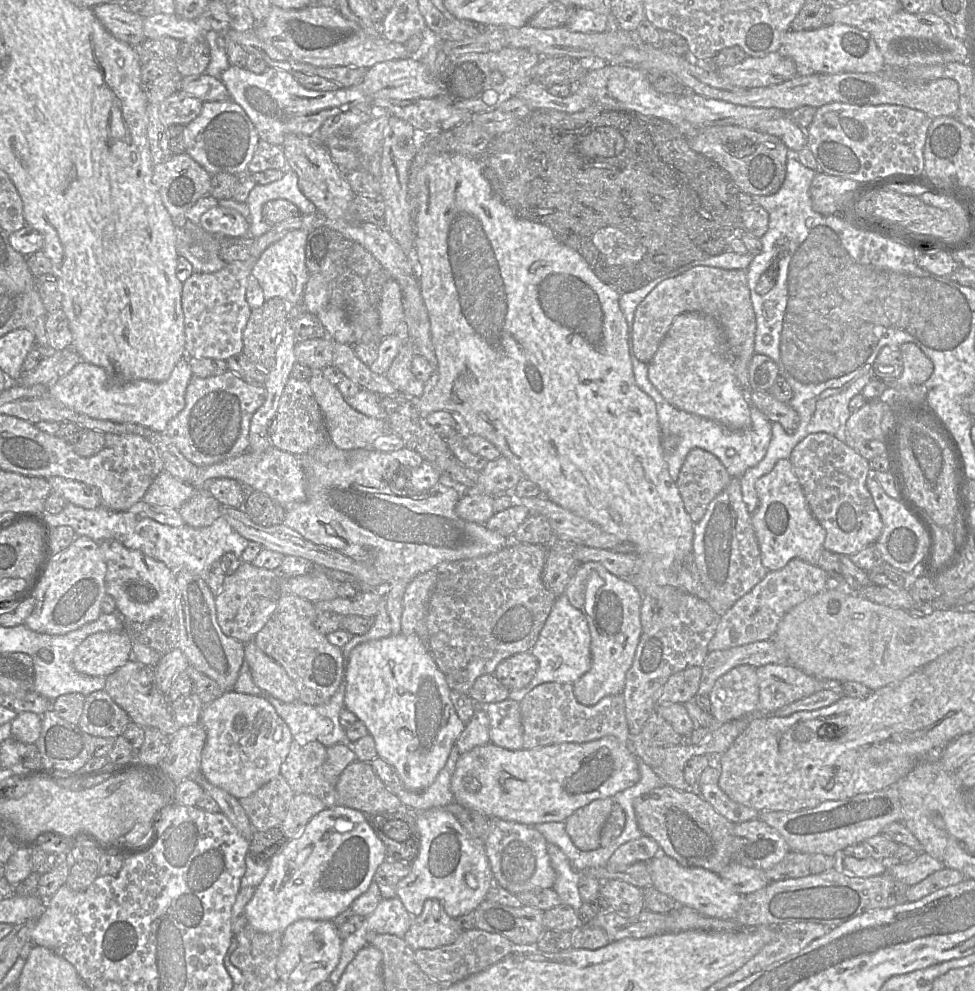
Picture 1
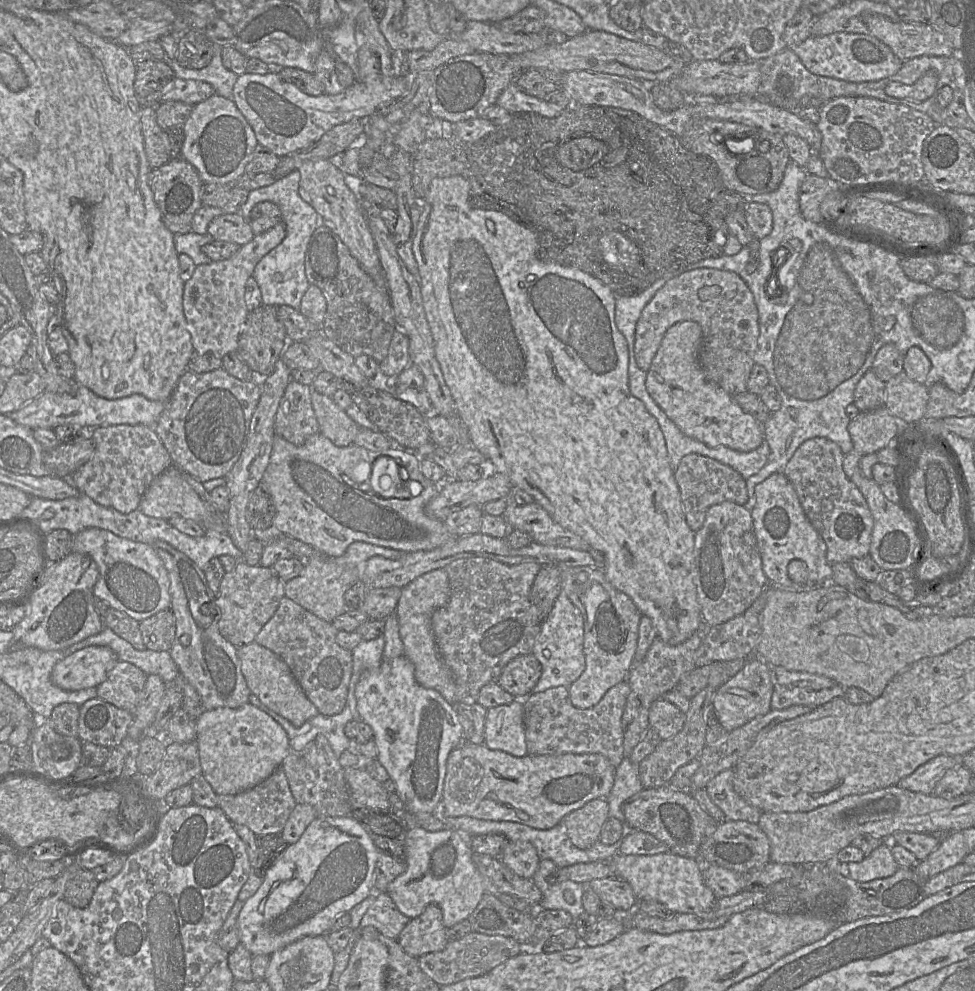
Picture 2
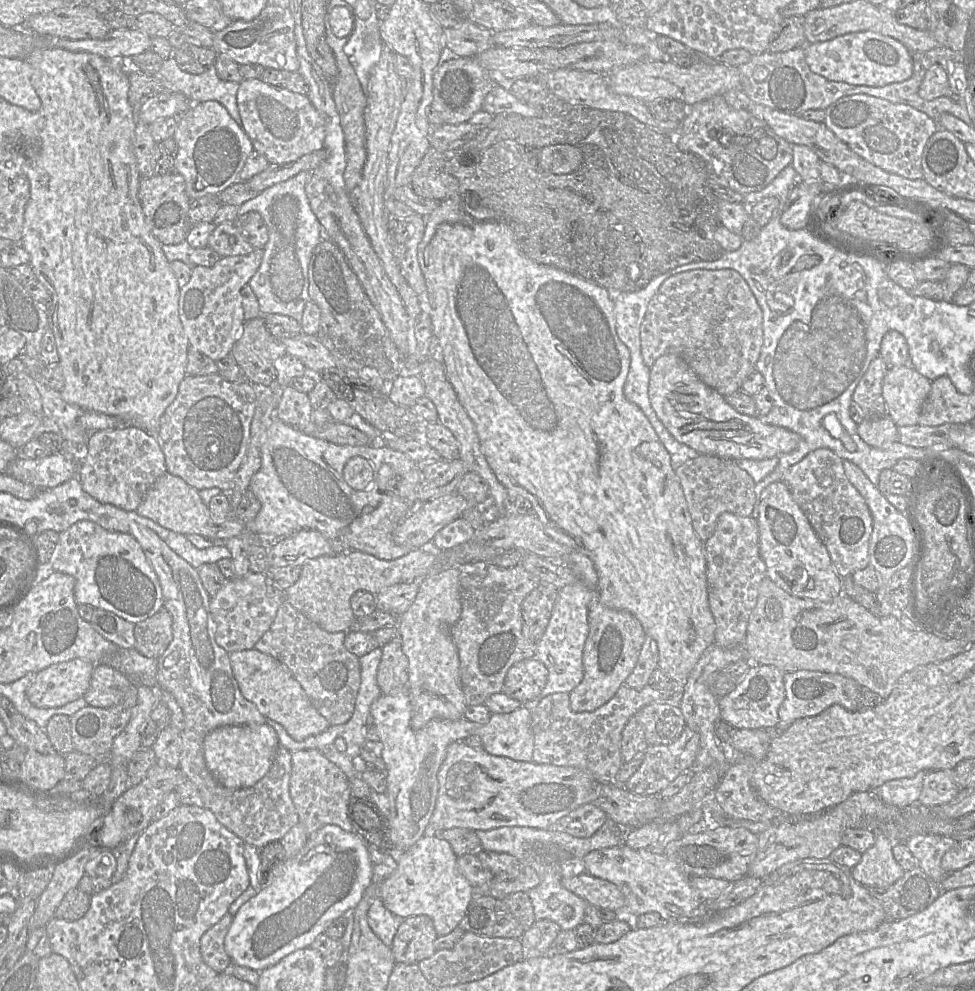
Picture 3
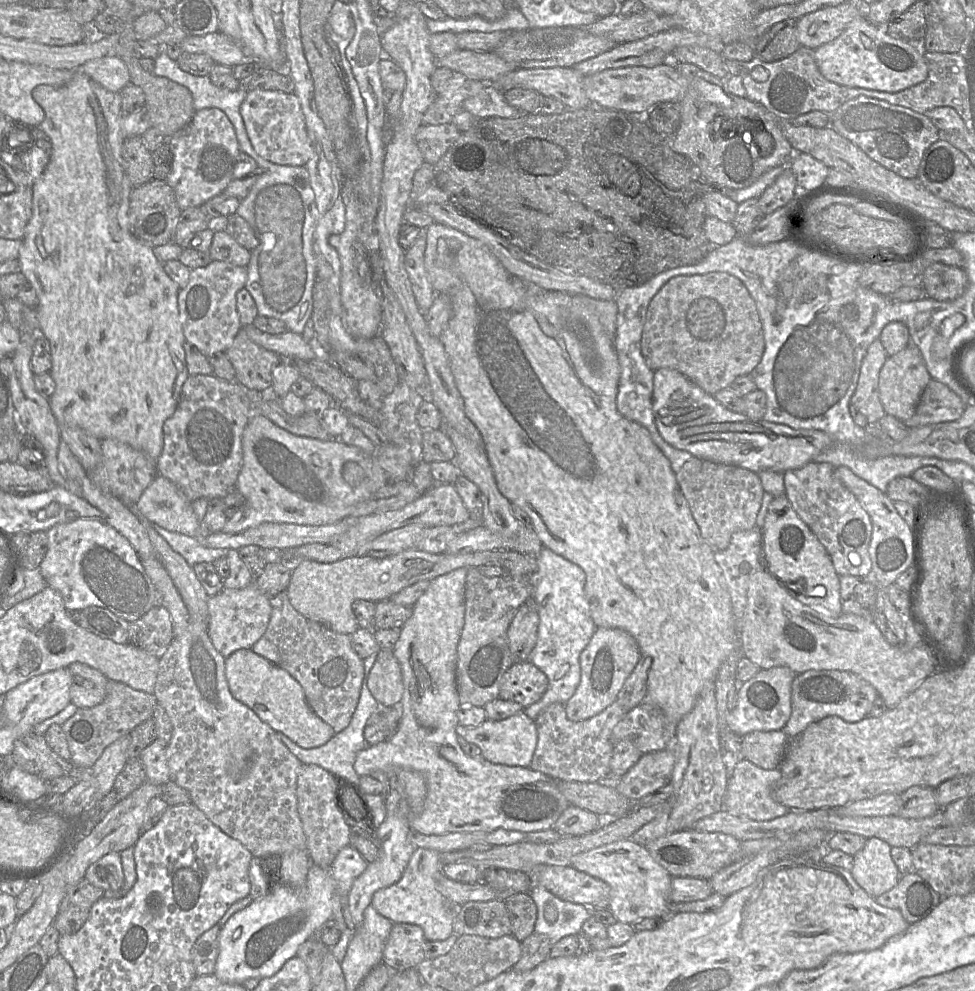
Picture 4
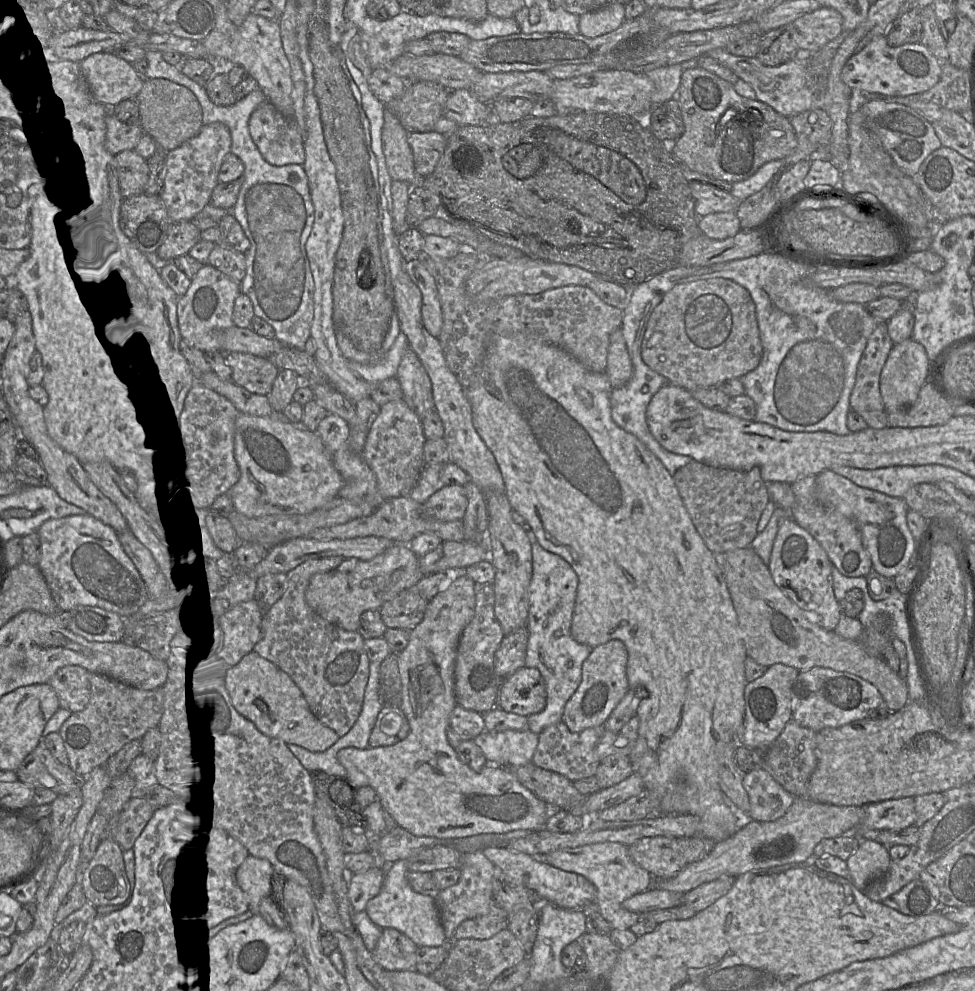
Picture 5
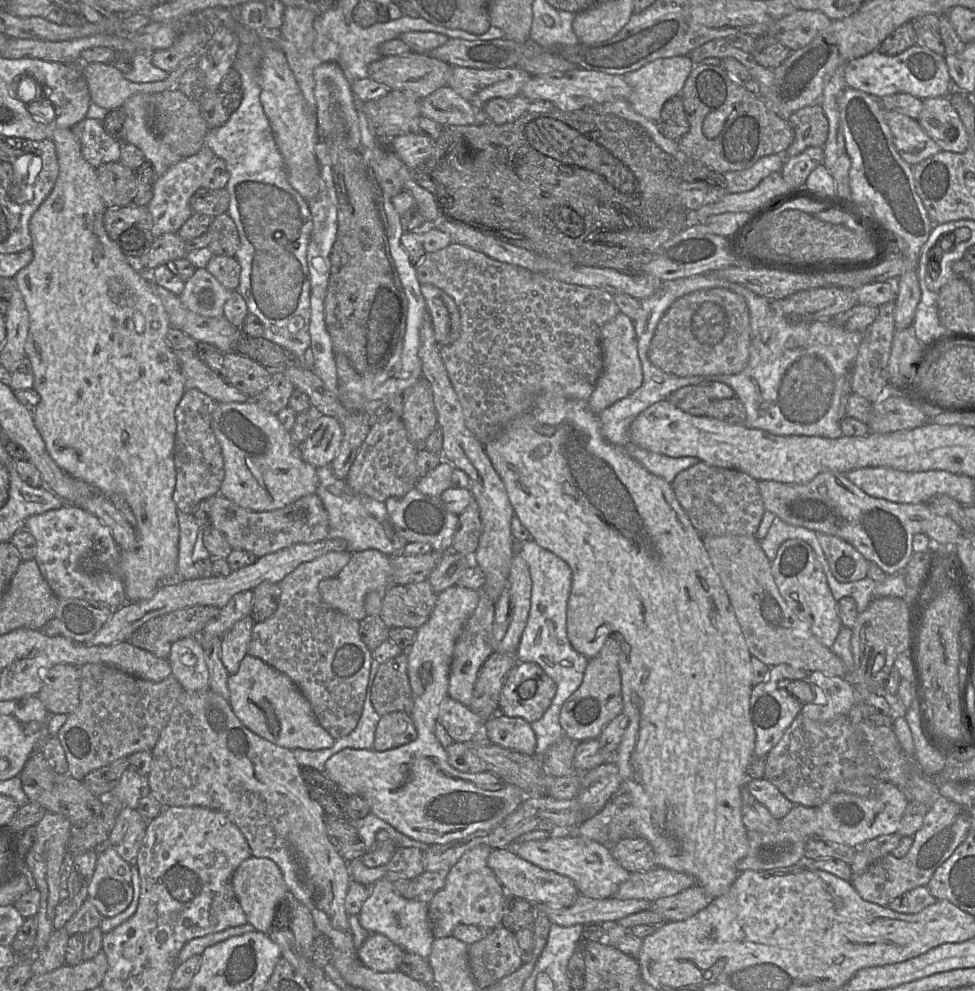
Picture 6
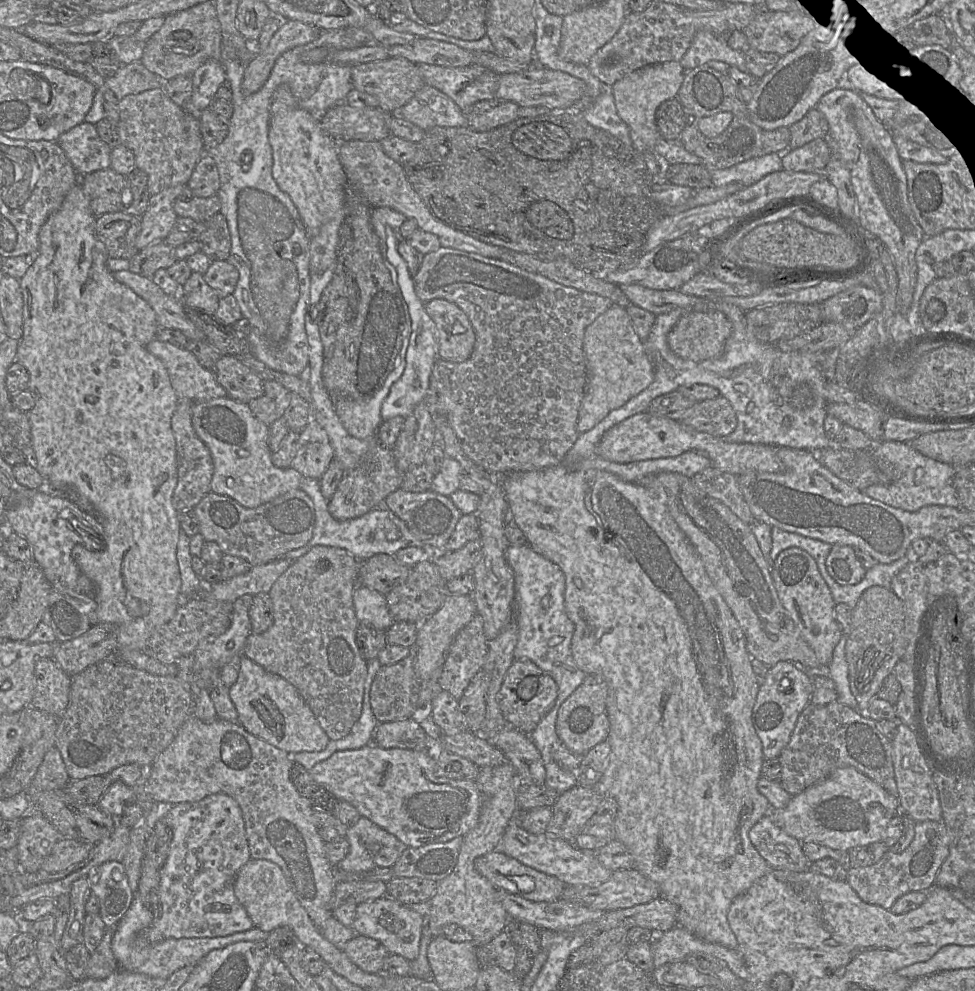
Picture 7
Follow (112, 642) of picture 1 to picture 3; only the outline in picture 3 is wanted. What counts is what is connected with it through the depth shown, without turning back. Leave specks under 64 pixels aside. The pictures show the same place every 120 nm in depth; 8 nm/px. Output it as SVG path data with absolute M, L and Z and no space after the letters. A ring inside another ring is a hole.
M75 658L52 664L37 673L26 696L37 708L59 708L84 696L95 664Z

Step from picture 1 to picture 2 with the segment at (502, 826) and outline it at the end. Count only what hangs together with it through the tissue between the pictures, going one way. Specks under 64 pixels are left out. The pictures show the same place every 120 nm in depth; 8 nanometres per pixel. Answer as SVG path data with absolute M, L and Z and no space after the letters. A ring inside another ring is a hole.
M506 841L499 860L524 879L533 877L541 861L535 847L523 841Z

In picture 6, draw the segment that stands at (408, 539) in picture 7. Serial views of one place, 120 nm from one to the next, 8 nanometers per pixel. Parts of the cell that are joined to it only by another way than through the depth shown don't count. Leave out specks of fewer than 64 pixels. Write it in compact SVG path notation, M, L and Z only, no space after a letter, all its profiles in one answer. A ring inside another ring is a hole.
M331 464L317 468L316 473L316 495L321 498L329 517L327 538L343 540L350 552L376 549L390 556L403 550L407 542L394 530L384 502L353 492L346 480L335 477Z

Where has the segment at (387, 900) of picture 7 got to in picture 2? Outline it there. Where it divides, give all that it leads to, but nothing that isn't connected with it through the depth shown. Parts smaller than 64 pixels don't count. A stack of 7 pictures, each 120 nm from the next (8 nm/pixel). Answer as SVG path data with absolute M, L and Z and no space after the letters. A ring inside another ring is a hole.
M414 827L408 830L406 839L405 839L405 856L404 861L406 864L406 870L401 875L397 876L387 887L386 893L392 899L393 903L397 907L397 909L404 916L408 917L410 920L418 917L424 909L429 904L435 904L440 907L442 910L443 924L446 929L450 929L455 924L469 918L470 914L474 911L478 903L480 902L482 896L485 894L483 879L478 872L472 861L473 851L469 844L467 844L460 836L459 832L454 829L436 831L436 832L428 832L421 827Z

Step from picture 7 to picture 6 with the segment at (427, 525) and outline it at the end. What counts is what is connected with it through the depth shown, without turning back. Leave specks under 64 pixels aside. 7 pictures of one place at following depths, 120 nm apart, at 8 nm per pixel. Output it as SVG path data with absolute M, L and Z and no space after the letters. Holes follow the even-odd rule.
M414 487L401 497L387 498L384 503L394 530L405 542L428 543L439 552L451 550L459 515L450 512L439 496L423 494Z

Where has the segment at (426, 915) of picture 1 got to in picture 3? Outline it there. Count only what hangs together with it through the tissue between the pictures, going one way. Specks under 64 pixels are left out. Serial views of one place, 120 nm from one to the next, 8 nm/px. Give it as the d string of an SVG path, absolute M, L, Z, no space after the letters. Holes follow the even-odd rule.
M425 915L406 918L398 927L391 951L395 963L418 964L435 952L438 935L433 921Z

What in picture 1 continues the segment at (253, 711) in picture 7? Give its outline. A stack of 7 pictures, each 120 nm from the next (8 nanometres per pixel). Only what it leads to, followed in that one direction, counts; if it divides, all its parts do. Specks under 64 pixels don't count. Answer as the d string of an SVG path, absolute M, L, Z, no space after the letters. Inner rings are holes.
M253 641L244 644L244 661L261 690L285 703L299 701L299 692L285 669Z

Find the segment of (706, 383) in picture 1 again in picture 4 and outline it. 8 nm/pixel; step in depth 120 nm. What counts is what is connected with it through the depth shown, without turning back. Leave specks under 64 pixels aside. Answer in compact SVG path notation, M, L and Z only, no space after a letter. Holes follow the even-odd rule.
M669 368L654 371L652 412L660 436L673 448L687 451L696 458L742 467L755 473L764 470L784 473L798 469L812 462L816 455L833 444L833 438L821 430L794 429L785 424L755 421L745 413L732 412L713 395L703 391L680 372Z

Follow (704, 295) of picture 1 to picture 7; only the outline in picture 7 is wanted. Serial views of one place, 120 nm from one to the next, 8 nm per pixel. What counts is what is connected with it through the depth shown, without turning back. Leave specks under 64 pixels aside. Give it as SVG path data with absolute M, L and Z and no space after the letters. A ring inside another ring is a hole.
M688 310L667 335L670 350L694 362L719 357L732 331L731 322L719 310Z

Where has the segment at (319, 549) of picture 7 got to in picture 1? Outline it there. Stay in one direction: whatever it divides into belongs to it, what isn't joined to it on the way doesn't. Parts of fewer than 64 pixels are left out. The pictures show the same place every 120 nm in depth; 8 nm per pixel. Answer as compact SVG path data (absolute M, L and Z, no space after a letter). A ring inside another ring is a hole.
M282 593L277 607L253 642L280 664L294 682L299 701L310 705L326 704L338 690L343 674L342 649L332 645L314 626L314 604L292 593Z

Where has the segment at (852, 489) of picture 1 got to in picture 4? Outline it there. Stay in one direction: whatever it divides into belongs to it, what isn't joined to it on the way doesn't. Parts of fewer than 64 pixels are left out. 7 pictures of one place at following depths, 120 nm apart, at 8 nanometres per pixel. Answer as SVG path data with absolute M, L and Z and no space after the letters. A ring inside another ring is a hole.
M812 461L798 469L788 470L784 472L783 479L784 479L784 486L785 486L785 495L787 496L793 509L795 510L797 515L800 517L800 519L805 524L807 524L807 526L811 529L811 531L814 533L814 535L817 537L817 539L826 549L827 553L829 554L831 558L831 561L832 561L832 564L834 566L836 573L839 576L844 576L844 575L855 576L862 579L862 578L865 578L867 575L869 575L872 569L871 558L869 556L869 544L870 544L871 535L872 535L872 522L871 522L870 516L862 508L862 506L860 505L856 497L841 483L839 479L837 479L837 477L835 477L834 470L835 470L835 467L830 463ZM852 551L858 553L861 557L861 563L858 566L852 565L850 561L848 560L848 554Z

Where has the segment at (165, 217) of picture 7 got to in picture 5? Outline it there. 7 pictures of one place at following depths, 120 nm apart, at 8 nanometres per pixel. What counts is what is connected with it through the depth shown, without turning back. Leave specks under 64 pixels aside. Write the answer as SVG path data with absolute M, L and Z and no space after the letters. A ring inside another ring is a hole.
M222 123L204 125L200 132L179 147L166 153L166 172L158 194L171 222L191 221L209 204L225 157L231 152L231 135Z

